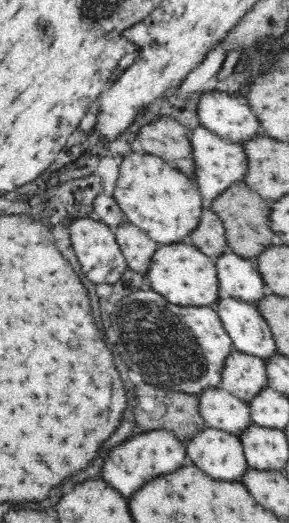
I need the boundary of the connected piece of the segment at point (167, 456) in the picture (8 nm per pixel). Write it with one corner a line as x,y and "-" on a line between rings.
156,429
144,431
146,434
136,434
128,438
126,442
118,444
104,456
104,466
102,466
102,478
116,490
120,490
124,496
130,496
136,492
142,484
152,480
154,476
172,472
180,466
184,466
186,460
186,447
184,442
178,440
167,429

